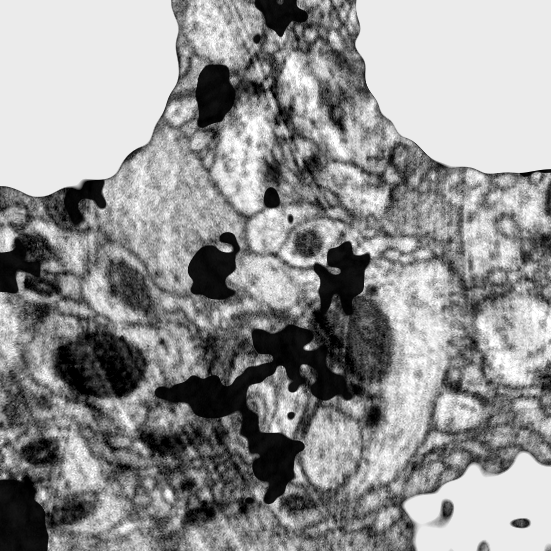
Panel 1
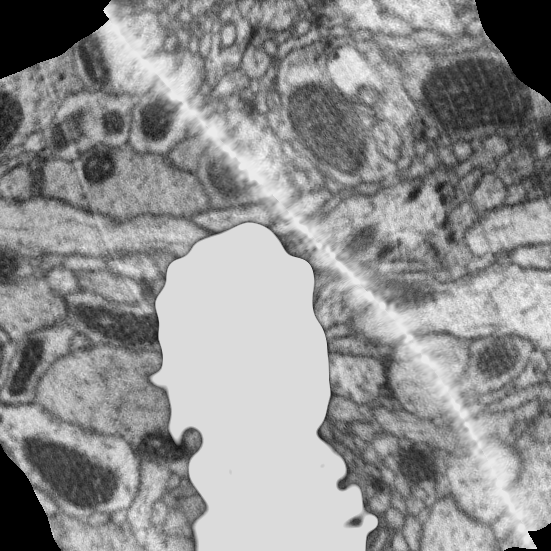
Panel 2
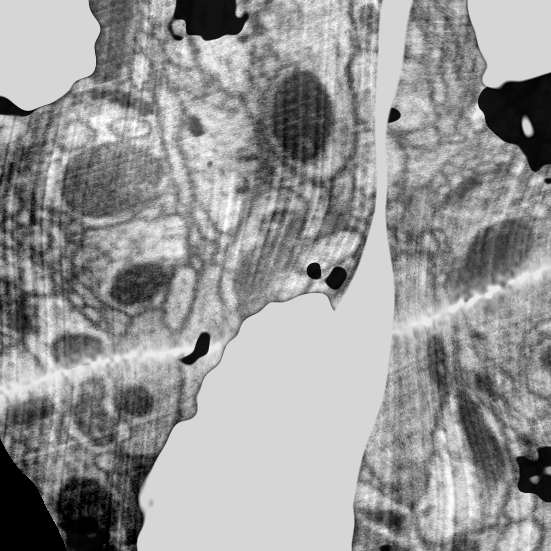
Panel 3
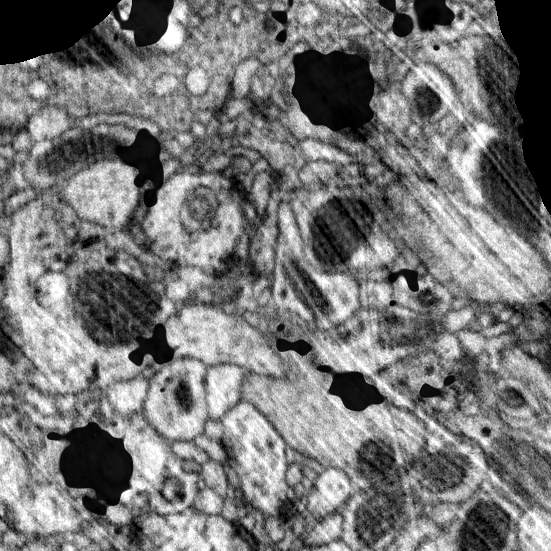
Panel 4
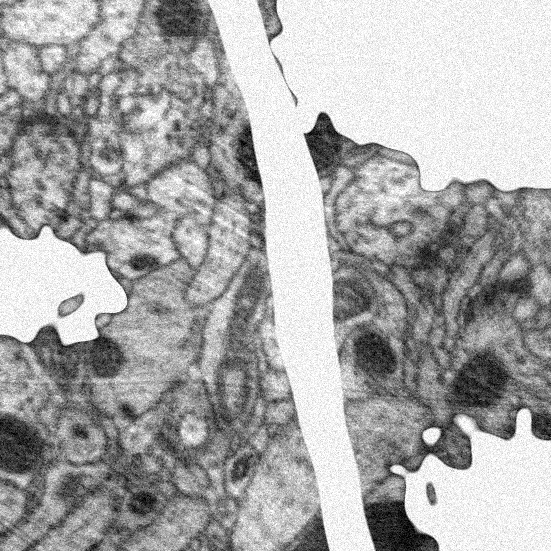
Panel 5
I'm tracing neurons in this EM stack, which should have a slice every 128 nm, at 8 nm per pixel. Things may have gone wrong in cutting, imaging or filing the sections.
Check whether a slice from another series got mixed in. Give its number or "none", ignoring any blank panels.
none

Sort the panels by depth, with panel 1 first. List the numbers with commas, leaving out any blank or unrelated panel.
1, 4, 5, 2, 3

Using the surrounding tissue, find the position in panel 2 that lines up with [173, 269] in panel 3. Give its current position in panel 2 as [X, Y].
[247, 215]

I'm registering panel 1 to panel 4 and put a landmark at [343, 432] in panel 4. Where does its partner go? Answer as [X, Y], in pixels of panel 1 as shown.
[145, 160]

